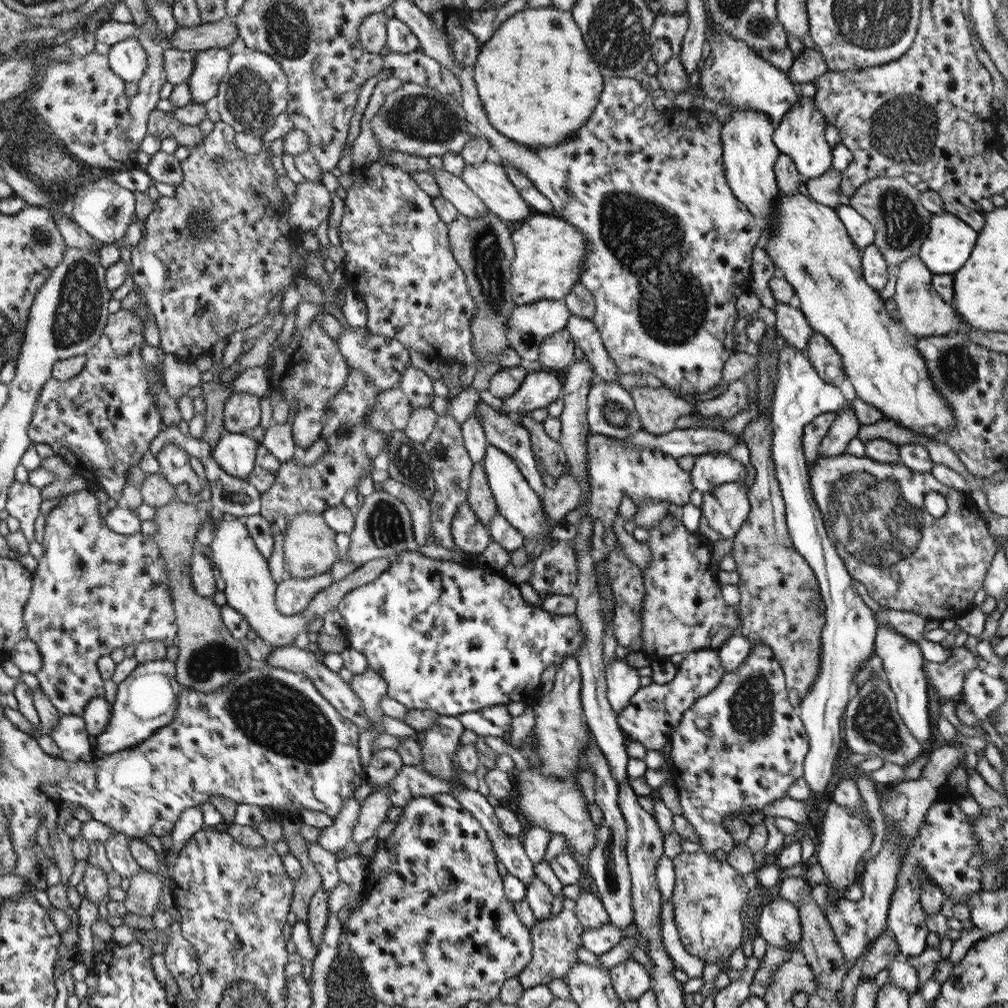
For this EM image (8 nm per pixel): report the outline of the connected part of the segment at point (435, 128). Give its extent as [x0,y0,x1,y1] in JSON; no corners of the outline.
[371,82,479,157]

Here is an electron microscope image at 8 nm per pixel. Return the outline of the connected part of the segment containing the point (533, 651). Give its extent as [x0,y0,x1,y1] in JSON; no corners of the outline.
[336,551,585,716]

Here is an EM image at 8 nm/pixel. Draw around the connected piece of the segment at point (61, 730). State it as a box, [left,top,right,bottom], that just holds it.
[50,715,96,761]

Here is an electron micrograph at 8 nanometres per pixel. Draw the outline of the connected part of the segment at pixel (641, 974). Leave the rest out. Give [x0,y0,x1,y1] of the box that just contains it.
[610,957,653,1000]

